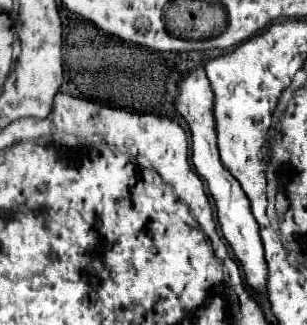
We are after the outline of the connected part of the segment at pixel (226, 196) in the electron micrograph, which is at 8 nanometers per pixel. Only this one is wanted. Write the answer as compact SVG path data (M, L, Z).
M198 68L198 70L190 72L180 82L180 98L176 100L176 108L190 124L190 132L192 132L192 164L194 164L196 172L206 180L210 196L214 198L220 230L222 230L224 238L228 240L230 248L234 250L238 262L242 264L248 284L254 290L262 292L266 288L266 274L268 274L266 272L264 250L262 250L262 240L260 240L260 234L258 234L256 220L250 214L250 202L248 202L246 194L242 192L236 178L228 172L228 168L224 168L224 164L222 164L222 160L218 156L216 120L214 120L214 110L212 110L214 108L214 92L210 88L210 82L206 78L204 68Z

